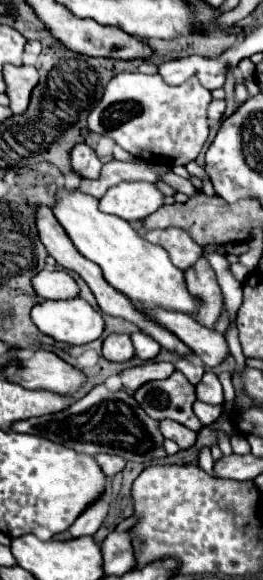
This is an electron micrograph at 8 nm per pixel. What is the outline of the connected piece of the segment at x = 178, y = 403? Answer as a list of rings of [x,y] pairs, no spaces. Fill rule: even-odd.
[[[177,370],[169,380],[155,380],[153,384],[143,384],[135,392],[135,400],[153,420],[175,420],[195,432],[203,428],[193,412],[195,388]]]

